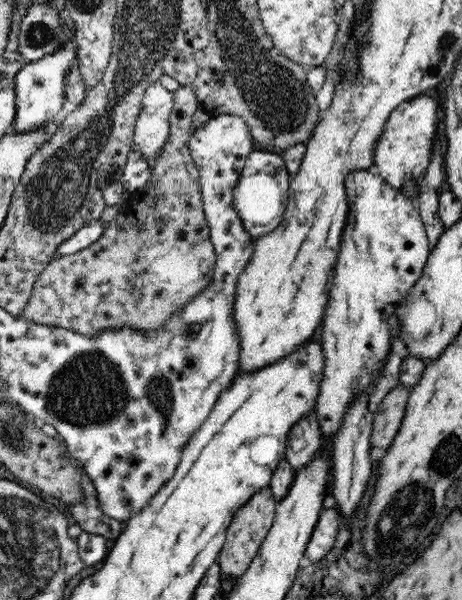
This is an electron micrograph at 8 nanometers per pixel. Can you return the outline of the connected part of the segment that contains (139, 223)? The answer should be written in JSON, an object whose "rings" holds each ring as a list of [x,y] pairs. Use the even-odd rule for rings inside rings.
{"rings":[[[181,85],[173,92],[173,108],[169,115],[169,140],[161,149],[160,155],[152,163],[149,181],[138,191],[140,199],[130,199],[132,209],[120,211],[120,215],[114,221],[110,221],[110,225],[104,229],[98,241],[95,241],[92,245],[86,247],[86,249],[78,251],[78,253],[64,255],[60,259],[55,259],[52,263],[49,263],[37,277],[31,291],[30,299],[26,307],[22,310],[22,313],[19,313],[19,317],[23,317],[28,322],[34,322],[36,325],[60,326],[63,329],[74,330],[90,338],[95,337],[97,334],[102,334],[105,330],[122,330],[123,327],[132,327],[132,330],[142,330],[142,332],[152,332],[164,326],[169,321],[168,317],[172,313],[184,309],[184,305],[190,302],[196,293],[204,291],[210,285],[213,277],[214,263],[216,263],[216,252],[214,251],[212,242],[210,242],[210,228],[208,228],[206,218],[204,217],[203,201],[200,193],[200,172],[198,172],[196,162],[194,162],[194,158],[192,158],[188,149],[189,139],[193,133],[192,117],[194,117],[198,106],[198,100],[190,85]]]}

